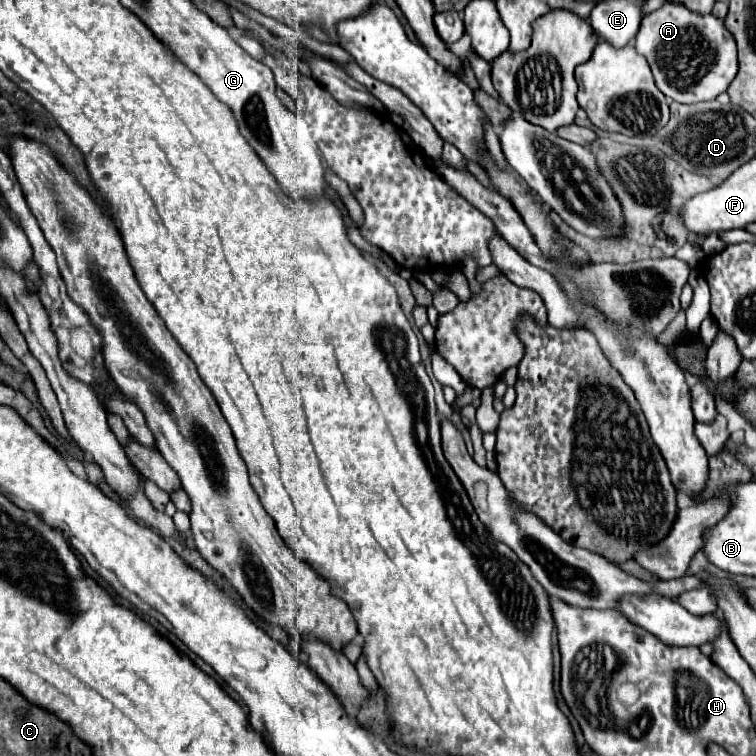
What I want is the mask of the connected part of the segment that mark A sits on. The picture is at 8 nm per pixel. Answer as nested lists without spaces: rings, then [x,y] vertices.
[[[665,3],[641,19],[635,49],[647,59],[659,91],[677,103],[711,101],[727,91],[737,75],[737,47],[723,21],[713,15],[693,15],[679,3]]]

